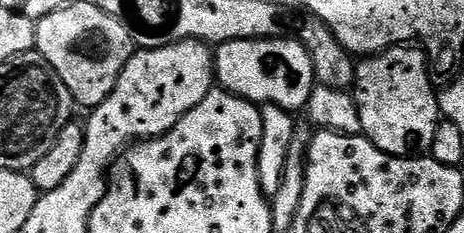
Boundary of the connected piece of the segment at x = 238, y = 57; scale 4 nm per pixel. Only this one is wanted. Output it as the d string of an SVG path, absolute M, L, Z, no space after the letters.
M294 37L220 43L213 58L218 86L256 105L270 105L299 113L306 108L311 90L317 86L311 55Z

